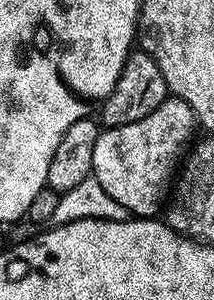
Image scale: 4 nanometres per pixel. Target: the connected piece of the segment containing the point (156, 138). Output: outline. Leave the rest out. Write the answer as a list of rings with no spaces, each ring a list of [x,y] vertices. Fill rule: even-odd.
[[[170,96],[163,104],[159,104],[159,108],[155,108],[155,112],[143,116],[143,120],[135,120],[135,124],[110,126],[98,133],[92,177],[97,178],[99,184],[103,184],[103,192],[107,192],[107,196],[111,196],[111,200],[115,200],[115,204],[119,204],[126,215],[135,218],[157,218],[170,197],[175,175],[194,141],[193,130],[197,129],[197,117],[191,107],[182,98]]]

